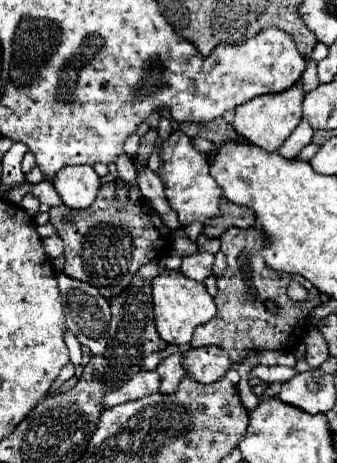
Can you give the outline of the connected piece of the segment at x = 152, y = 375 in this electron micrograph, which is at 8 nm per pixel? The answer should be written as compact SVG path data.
M139 371L135 373L123 387L119 387L117 391L111 391L103 405L105 407L115 407L115 405L121 405L125 401L133 401L133 399L141 399L149 393L157 393L159 381L157 381L157 373L155 371Z

